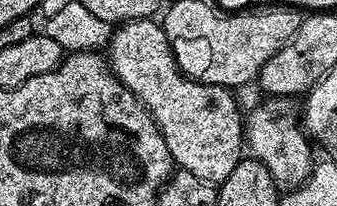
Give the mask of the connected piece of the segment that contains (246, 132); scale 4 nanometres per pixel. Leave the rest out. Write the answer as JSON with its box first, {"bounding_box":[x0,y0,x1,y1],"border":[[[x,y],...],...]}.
{"bounding_box":[243,100,314,188],"border":[[[265,100],[262,106],[248,111],[243,122],[243,142],[248,153],[261,161],[273,177],[276,185],[281,188],[301,186],[309,179],[314,168],[314,143],[305,133],[302,123],[289,111],[290,103],[285,100]]]}

